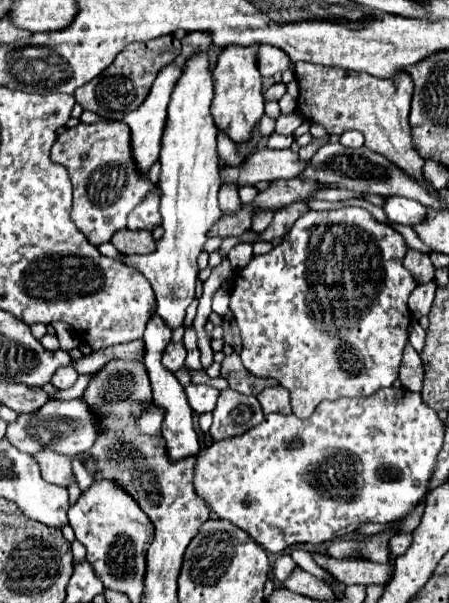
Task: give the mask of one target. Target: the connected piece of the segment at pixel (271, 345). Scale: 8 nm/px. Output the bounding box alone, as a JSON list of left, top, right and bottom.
[231,207,417,419]

